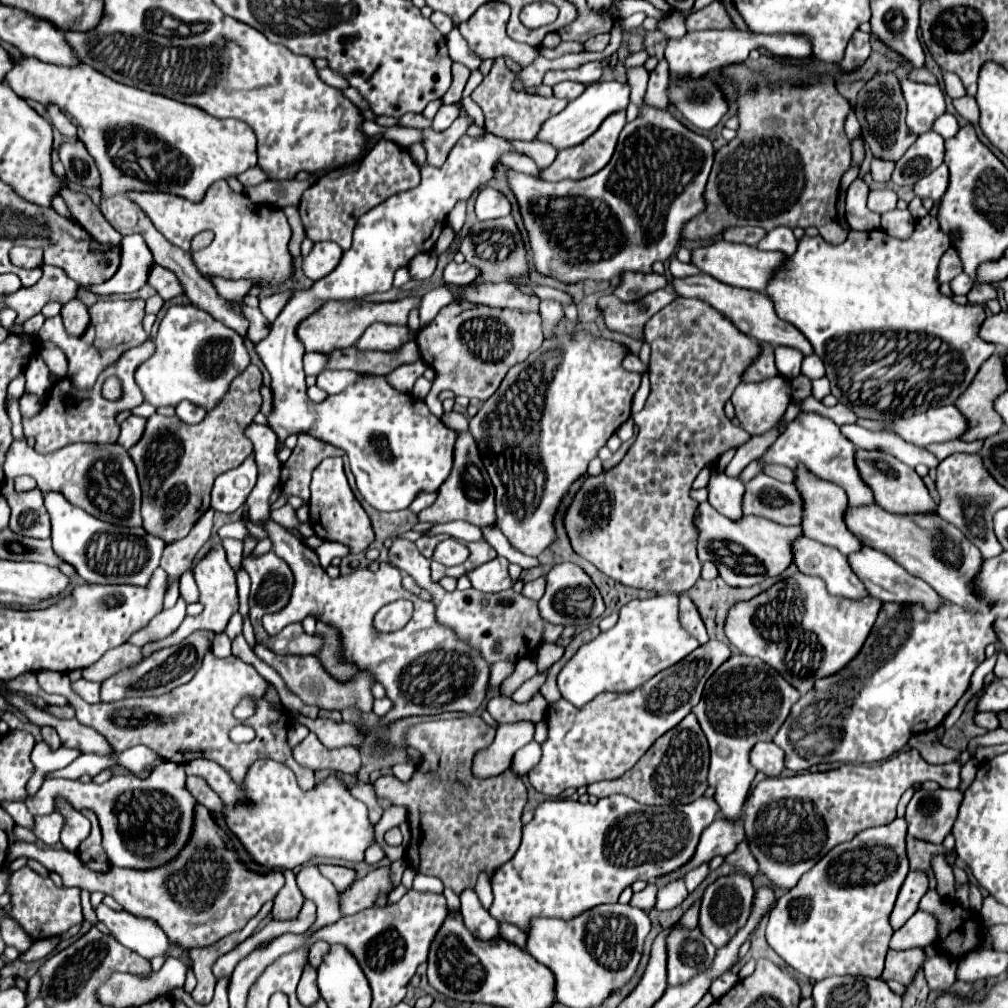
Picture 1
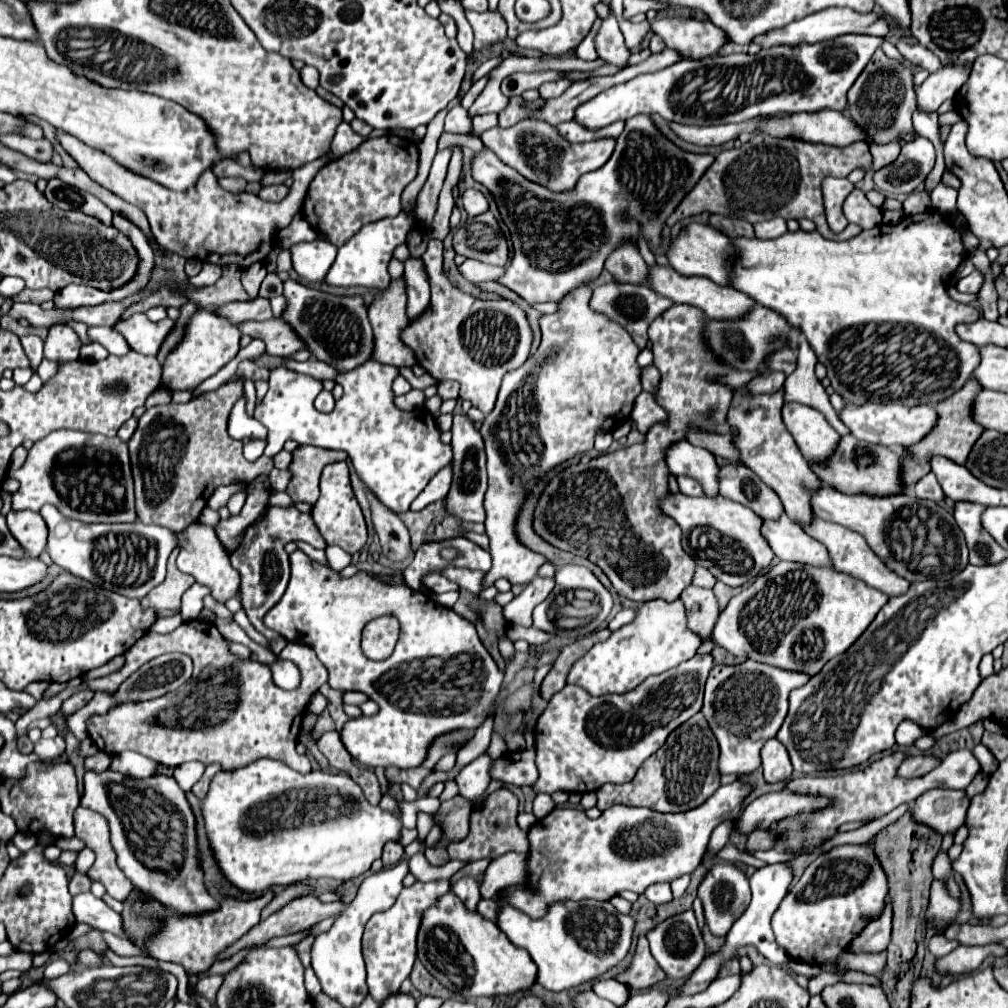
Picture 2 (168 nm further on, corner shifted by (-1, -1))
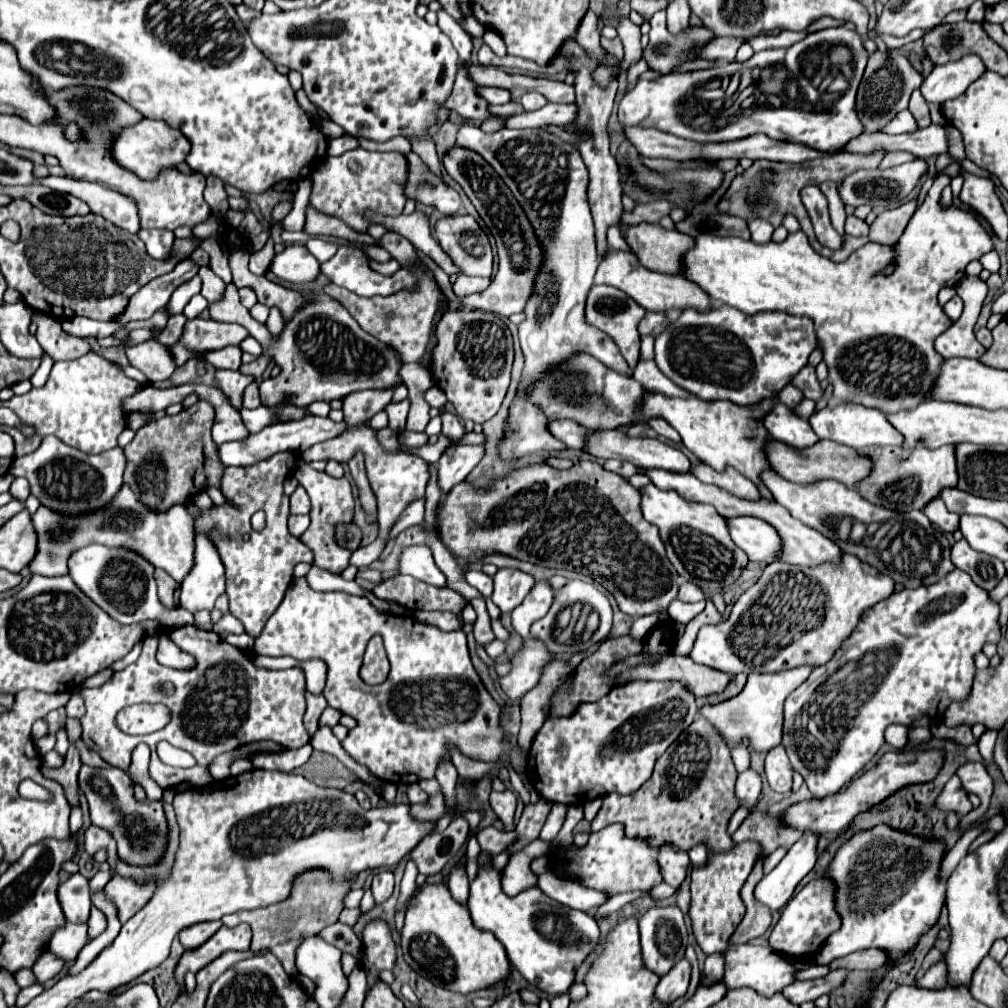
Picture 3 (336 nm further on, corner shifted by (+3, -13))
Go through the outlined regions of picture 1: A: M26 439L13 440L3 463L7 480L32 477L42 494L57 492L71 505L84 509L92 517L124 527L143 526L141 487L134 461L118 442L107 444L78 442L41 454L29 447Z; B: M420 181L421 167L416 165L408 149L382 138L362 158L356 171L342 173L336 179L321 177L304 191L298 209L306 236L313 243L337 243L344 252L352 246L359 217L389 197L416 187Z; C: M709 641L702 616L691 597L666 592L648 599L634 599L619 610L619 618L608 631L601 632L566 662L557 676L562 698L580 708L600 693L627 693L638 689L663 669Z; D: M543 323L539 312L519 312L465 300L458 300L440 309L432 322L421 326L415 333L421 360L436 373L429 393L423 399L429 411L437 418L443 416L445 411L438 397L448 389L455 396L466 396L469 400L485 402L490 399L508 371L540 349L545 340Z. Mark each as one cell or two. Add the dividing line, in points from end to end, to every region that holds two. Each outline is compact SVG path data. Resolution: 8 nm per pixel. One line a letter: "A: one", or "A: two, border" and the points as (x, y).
A: one
B: one
C: two, border (679, 595), (679, 622), (700, 643)
D: one

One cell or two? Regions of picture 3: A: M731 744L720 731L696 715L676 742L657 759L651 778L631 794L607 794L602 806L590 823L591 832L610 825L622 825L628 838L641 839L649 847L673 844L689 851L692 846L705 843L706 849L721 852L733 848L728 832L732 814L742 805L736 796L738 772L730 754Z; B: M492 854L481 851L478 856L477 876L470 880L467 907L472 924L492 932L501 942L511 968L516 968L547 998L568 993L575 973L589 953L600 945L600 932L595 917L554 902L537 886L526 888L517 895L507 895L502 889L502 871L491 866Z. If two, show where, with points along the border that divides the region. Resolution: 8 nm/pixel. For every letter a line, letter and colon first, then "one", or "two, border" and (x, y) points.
A: one
B: one

